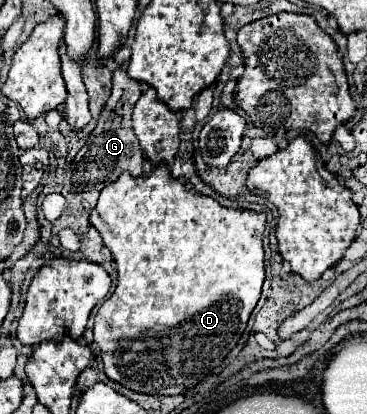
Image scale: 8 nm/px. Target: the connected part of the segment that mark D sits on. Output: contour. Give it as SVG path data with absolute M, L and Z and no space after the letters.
M157 166L149 176L141 176L141 178L133 178L129 172L123 172L119 176L117 182L105 186L99 194L99 202L93 208L89 222L95 226L95 230L101 234L103 244L111 250L113 260L117 264L117 288L111 294L111 298L107 298L97 316L95 316L95 342L101 348L101 356L103 356L103 364L105 364L105 374L109 380L133 390L133 392L141 392L141 394L153 394L153 396L179 396L183 392L187 392L189 388L197 386L213 368L217 368L223 358L235 348L235 344L239 342L247 320L261 296L261 286L265 280L265 270L263 270L263 230L265 230L265 214L257 214L251 210L231 210L231 208L223 208L221 204L217 204L213 198L209 196L201 196L193 190L187 190L187 186L179 180L173 180L167 166Z

